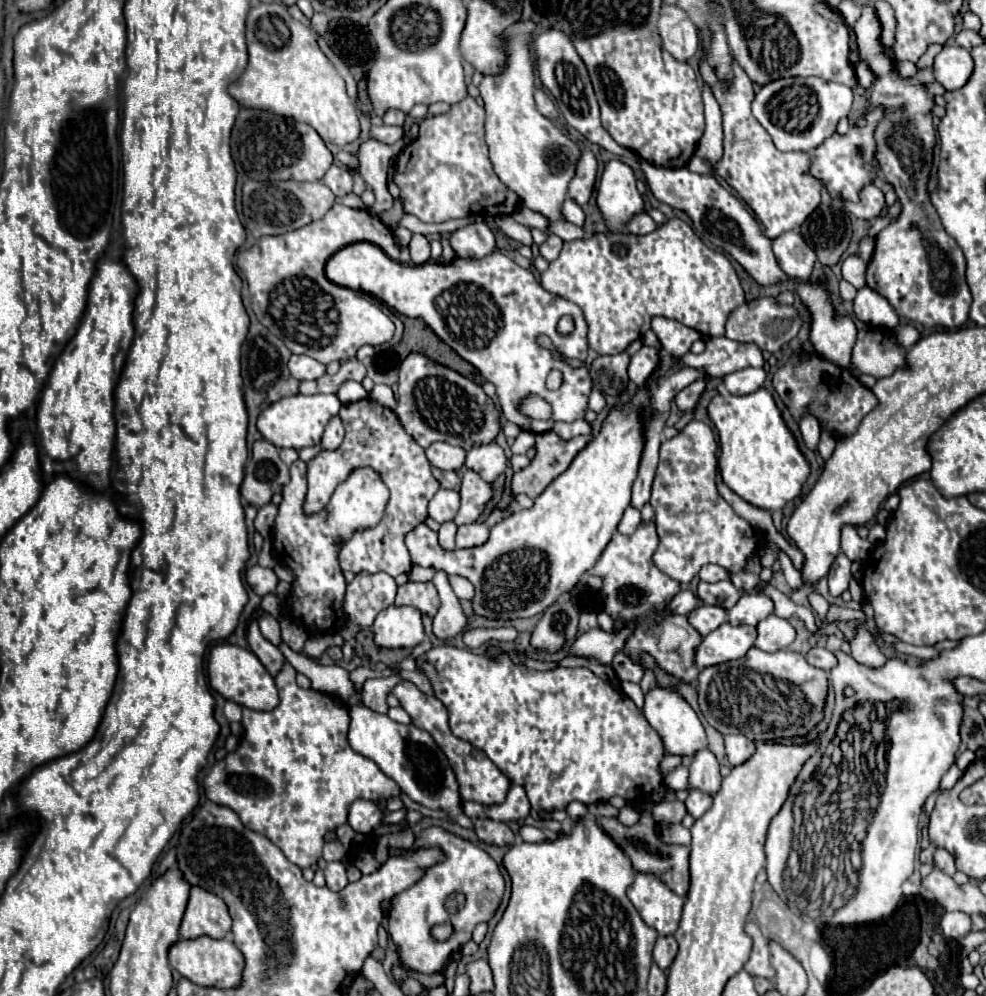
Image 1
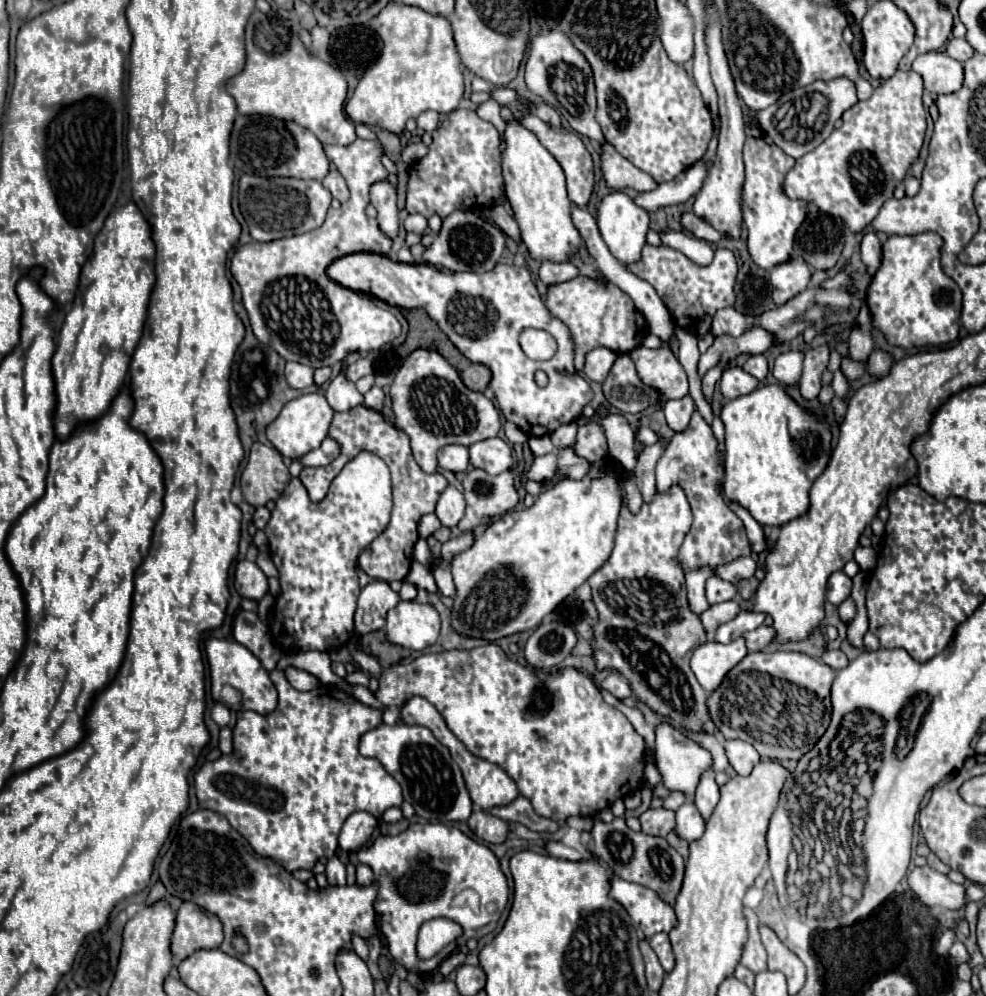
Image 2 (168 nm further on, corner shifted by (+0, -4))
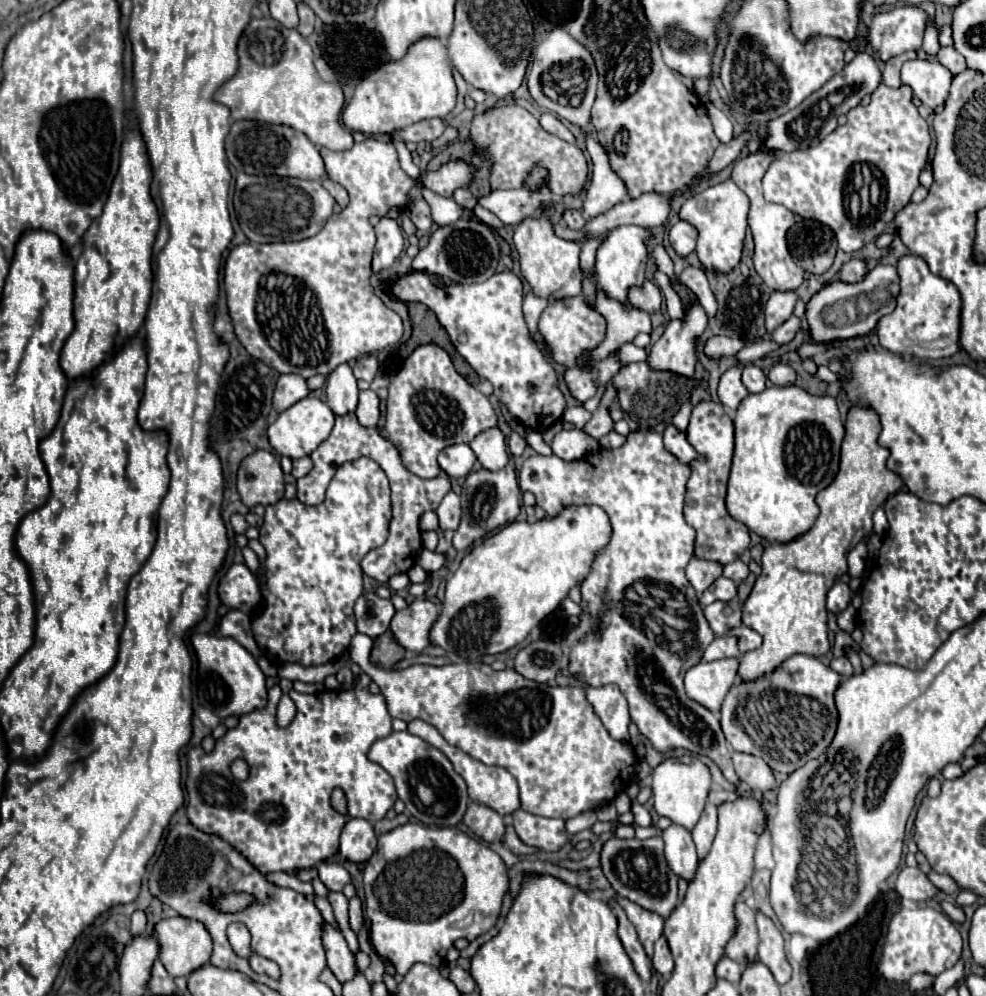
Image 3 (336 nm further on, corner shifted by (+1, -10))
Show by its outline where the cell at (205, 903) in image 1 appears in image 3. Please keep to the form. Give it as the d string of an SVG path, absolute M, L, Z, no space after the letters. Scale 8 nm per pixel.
M182 916L164 918L164 920L160 920L154 926L154 938L156 938L158 946L160 946L158 958L160 958L160 962L164 964L164 968L168 970L168 974L172 978L176 978L176 976L184 976L186 978L196 968L204 966L210 960L212 938L206 932L206 928L200 922L196 922L196 920L188 920L188 918L182 918Z

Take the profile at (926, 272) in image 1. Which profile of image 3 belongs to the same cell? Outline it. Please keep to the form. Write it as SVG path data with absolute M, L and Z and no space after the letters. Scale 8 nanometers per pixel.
M904 256L896 266L900 274L900 296L896 310L882 316L878 322L880 346L916 358L948 358L958 352L960 340L960 292L958 288L932 274L920 256Z

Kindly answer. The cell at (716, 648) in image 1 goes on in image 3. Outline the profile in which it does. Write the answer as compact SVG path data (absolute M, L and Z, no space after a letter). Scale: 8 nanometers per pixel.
M736 658L700 662L686 672L684 688L692 700L702 704L710 712L718 712L724 702L724 696L728 694L736 678L738 678Z

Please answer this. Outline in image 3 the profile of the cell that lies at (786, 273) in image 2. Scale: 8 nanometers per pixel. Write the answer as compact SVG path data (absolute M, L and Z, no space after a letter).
M772 292L768 304L766 304L766 330L768 336L780 326L784 324L784 320L788 320L792 316L796 304L796 292Z

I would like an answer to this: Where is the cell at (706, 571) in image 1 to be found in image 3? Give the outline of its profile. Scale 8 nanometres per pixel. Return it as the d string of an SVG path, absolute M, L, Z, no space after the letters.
M734 560L734 562L730 562L730 564L724 566L724 576L730 578L730 580L734 580L736 584L740 584L748 576L748 572L750 570L748 570L748 566L742 560Z

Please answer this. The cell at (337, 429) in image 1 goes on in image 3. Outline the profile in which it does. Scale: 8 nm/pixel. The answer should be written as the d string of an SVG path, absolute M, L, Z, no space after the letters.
M304 456L304 458L292 462L292 476L294 476L294 478L306 476L310 470L312 470L312 460L310 460L310 456Z

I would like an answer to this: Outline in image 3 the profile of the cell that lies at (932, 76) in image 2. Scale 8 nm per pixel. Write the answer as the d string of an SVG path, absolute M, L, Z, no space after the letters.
M910 60L902 66L900 78L930 110L946 102L952 84L952 74L936 60Z

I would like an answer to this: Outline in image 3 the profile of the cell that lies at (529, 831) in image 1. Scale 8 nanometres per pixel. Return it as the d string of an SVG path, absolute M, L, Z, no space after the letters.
M618 898L618 904L624 908L628 920L634 924L634 928L638 932L638 938L640 938L644 950L646 950L646 956L652 958L652 948L654 948L654 942L662 936L664 920L658 914L648 912L648 910L640 908L638 904L632 904L630 900Z

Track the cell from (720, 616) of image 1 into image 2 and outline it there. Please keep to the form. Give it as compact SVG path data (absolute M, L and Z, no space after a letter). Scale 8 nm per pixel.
M735 600L721 602L721 604L713 604L709 610L705 610L705 612L701 614L701 622L703 622L703 626L705 626L705 632L707 632L709 636L713 636L715 630L717 630L717 626L729 622L739 610L741 610L741 608L739 608L739 604L737 604Z

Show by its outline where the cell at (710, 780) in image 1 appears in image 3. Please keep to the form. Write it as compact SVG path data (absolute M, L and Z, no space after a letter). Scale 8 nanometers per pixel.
M706 804L698 824L694 826L692 830L692 840L696 844L696 854L698 854L698 860L702 860L710 846L712 846L712 840L716 836L716 822L718 822L718 812L716 812L716 806L714 804Z

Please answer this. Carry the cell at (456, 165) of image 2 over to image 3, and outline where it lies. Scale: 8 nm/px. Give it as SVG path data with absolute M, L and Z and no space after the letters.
M448 162L438 172L428 172L424 186L440 196L450 198L456 188L468 188L472 180L472 168L466 162Z

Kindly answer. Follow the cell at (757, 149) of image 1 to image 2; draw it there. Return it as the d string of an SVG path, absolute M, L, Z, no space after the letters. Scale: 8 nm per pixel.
M747 124L749 136L743 148L743 162L745 162L745 182L743 182L743 222L749 230L749 254L755 264L769 270L791 256L793 238L797 228L803 224L809 202L793 200L785 194L785 174L795 166L795 158L787 156L775 144L767 144L763 136L751 134L751 124Z

